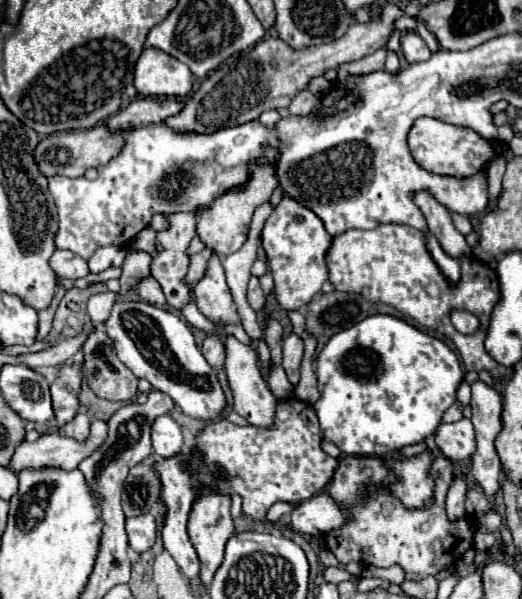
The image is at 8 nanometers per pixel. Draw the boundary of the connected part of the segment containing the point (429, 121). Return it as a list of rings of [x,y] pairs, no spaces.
[[[418,118],[408,134],[408,144],[412,150],[414,160],[436,174],[448,174],[448,176],[472,176],[480,172],[494,156],[502,152],[502,146],[498,142],[486,142],[476,132],[460,126],[452,126],[434,118]]]

